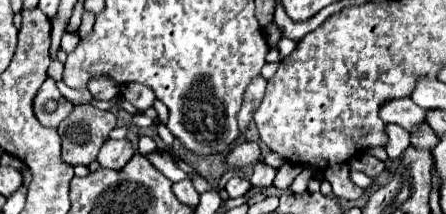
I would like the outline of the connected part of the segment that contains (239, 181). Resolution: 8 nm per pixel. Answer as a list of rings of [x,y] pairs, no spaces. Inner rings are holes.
[[[232,177],[224,189],[228,191],[230,197],[244,197],[252,189],[252,183],[244,177]]]

